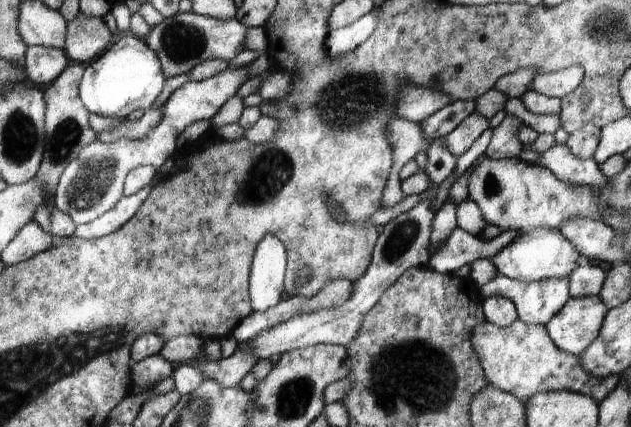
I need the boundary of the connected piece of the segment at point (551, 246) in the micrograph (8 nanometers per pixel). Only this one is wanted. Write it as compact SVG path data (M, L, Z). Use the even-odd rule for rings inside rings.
M539 229L533 235L515 238L509 245L498 251L491 260L499 274L531 283L551 278L565 279L574 273L575 268L584 261L584 258L579 254L578 247L560 230Z

